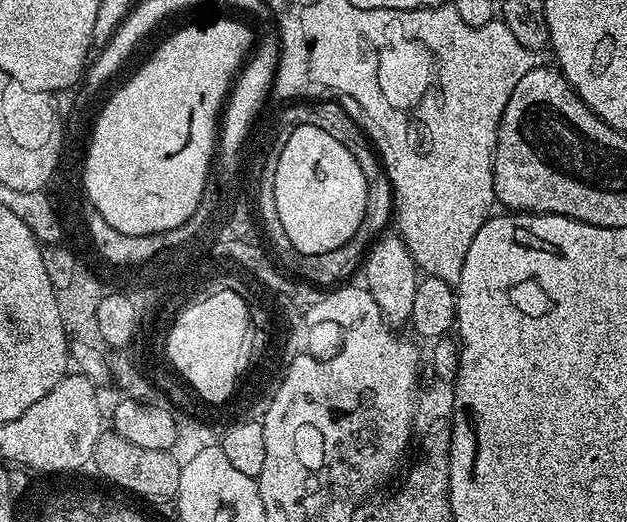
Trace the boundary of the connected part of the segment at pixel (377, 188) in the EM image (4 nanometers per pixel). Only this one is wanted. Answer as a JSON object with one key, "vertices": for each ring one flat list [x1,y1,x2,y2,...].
{"vertices":[[326,98,321,102,299,103,297,105,299,108,295,112,294,110,287,111,284,120,290,126,318,124,324,130,328,130,328,134,332,134,338,140,341,140,344,146,348,146,348,150,356,158,356,162,360,162,360,170,364,170,364,178,366,179,366,209,364,210,364,218,360,222,356,234,352,234,352,238,348,238,348,242,344,242,344,246,331,251,333,256,336,256,340,268,352,266,353,272,357,273,363,267,366,253,374,247,379,237,389,229,386,228,389,224,391,227,394,215,394,192,390,189,390,180,386,176,385,168,382,167,379,153,377,151,373,152,370,149,370,144,366,141,365,134,358,129,357,122,337,102,339,103,337,99]]}

